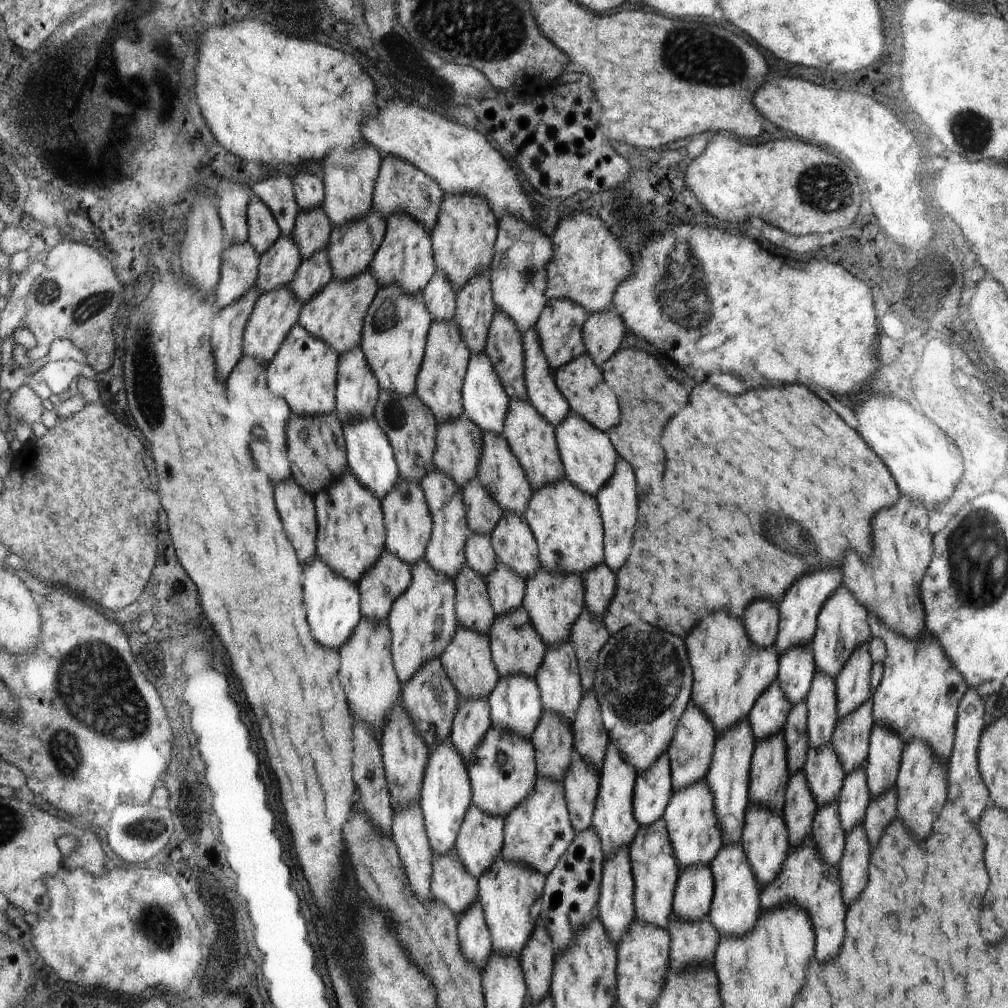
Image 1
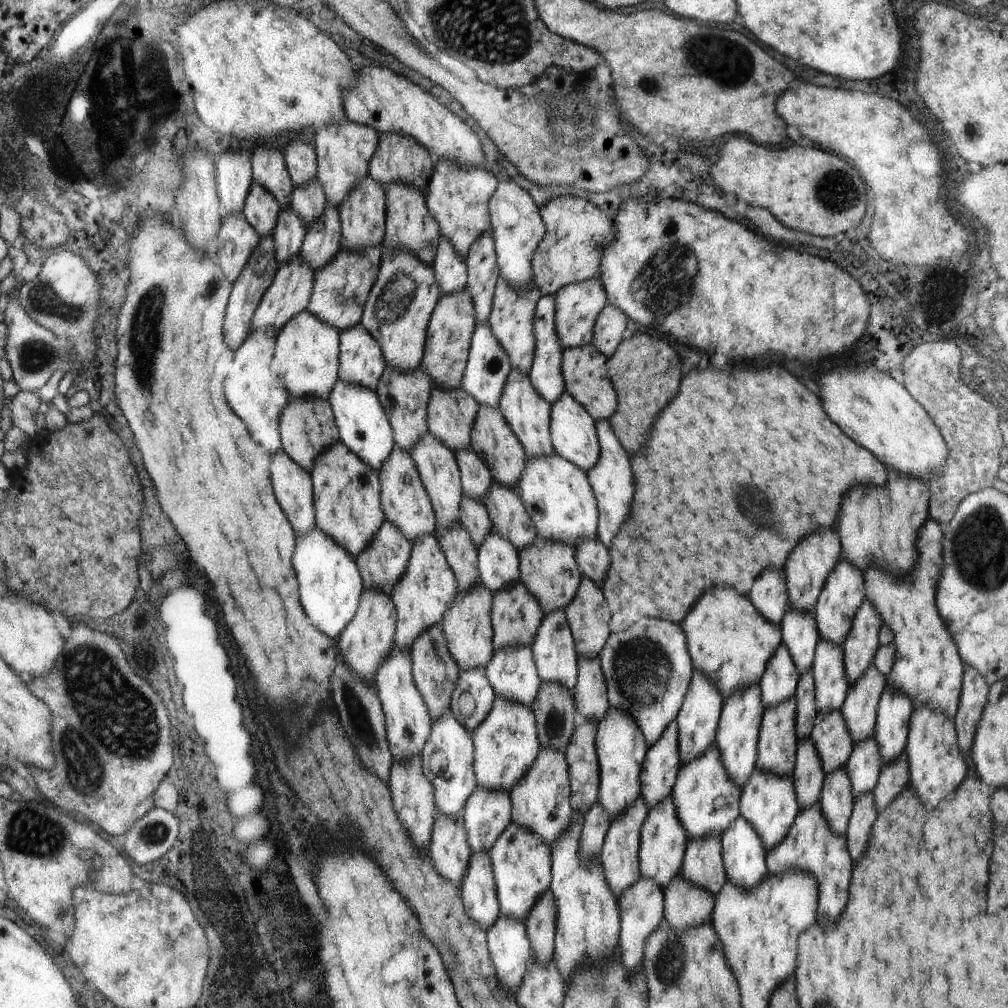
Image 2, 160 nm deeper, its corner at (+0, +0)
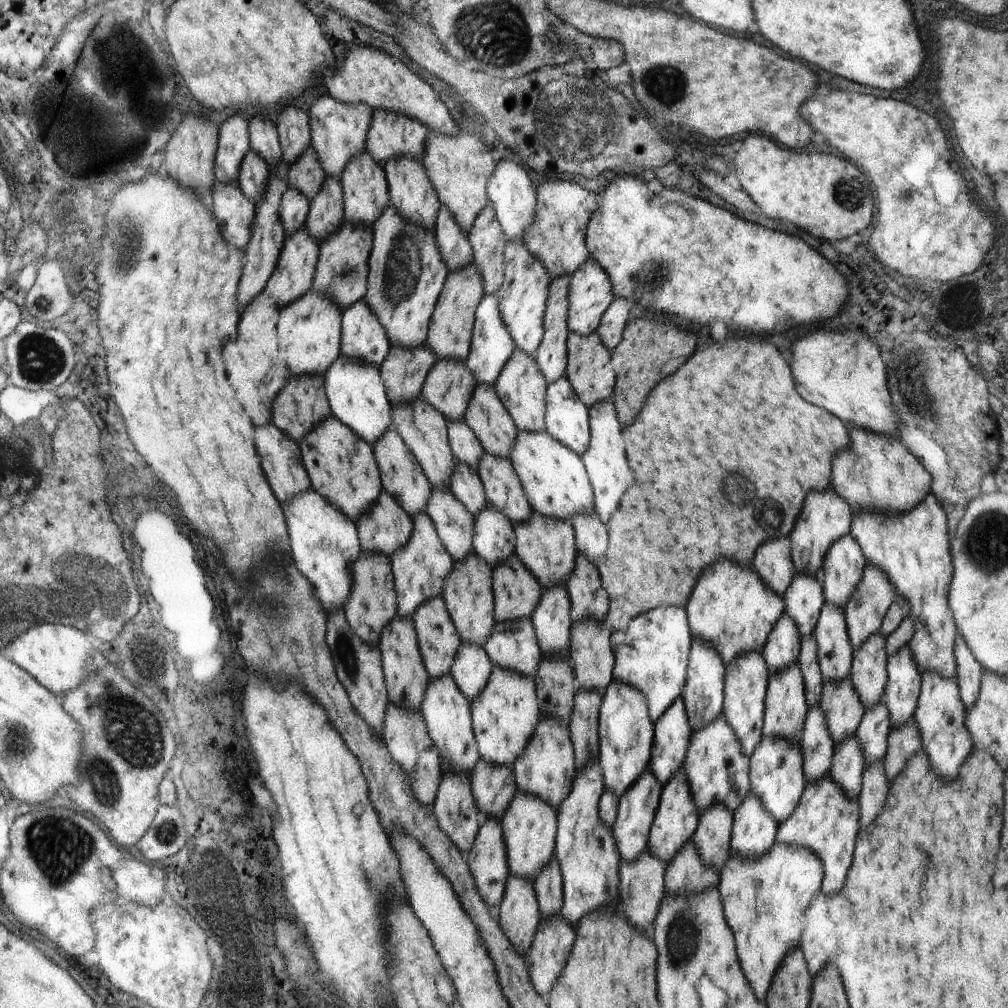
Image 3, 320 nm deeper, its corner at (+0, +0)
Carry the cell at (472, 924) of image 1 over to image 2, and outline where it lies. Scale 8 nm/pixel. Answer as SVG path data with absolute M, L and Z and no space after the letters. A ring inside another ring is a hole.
M489 851L471 853L461 889L467 915L480 928L488 930L501 915Z

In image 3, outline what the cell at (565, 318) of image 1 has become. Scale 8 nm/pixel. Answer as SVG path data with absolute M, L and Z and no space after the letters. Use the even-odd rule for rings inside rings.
M588 258L571 276L570 332L596 333L603 315L614 300L614 285L603 265Z

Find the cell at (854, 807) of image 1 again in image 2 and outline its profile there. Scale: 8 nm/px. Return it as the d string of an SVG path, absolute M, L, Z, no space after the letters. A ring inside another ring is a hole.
M873 733L868 738L856 741L845 764L855 798L873 790L880 776L883 758Z

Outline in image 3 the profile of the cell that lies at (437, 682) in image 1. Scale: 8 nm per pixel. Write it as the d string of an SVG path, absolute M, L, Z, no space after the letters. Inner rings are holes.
M443 595L435 596L430 602L424 603L411 616L411 619L415 624L415 631L418 633L419 649L423 655L423 663L426 665L431 678L442 679L444 675L450 675L452 664L456 660L456 654L462 647L462 638L459 636L459 631L447 611Z

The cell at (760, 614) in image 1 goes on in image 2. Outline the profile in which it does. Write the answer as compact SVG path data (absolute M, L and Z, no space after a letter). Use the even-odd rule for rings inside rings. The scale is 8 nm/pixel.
M778 567L768 568L760 580L756 580L756 588L752 588L752 604L756 604L768 621L777 625L782 620L789 604L786 584L786 573Z

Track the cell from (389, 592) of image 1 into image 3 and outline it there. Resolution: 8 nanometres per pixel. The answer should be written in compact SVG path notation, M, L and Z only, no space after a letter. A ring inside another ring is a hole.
M384 490L374 508L354 522L363 550L387 557L398 554L408 544L414 528L414 520L395 497Z

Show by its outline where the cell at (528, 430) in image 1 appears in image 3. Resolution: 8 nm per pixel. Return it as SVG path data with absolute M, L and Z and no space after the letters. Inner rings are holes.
M516 348L516 356L512 356L512 364L504 369L504 376L499 376L493 384L500 400L507 407L508 414L512 417L519 431L540 432L546 430L547 387L549 382L543 375L538 361L534 355Z

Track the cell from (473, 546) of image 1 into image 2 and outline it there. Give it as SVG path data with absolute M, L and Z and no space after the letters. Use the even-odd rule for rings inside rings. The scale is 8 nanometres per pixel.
M462 493L462 498L459 506L460 522L471 533L471 537L475 541L476 546L480 544L483 536L489 533L493 524L489 517L488 509L482 499L466 495Z

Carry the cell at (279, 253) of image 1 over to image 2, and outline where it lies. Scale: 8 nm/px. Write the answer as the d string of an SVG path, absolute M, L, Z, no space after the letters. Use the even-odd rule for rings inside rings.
M291 206L281 209L276 226L272 230L276 258L280 265L300 254L307 229L305 222L301 220L296 211L292 210Z

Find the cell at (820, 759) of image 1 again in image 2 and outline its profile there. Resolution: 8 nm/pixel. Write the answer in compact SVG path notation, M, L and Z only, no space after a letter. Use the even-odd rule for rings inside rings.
M840 709L818 711L811 738L821 758L825 776L837 768L844 768L855 742Z

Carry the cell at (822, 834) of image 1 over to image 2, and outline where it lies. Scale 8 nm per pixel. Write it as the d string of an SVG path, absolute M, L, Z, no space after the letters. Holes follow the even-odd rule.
M845 766L833 770L824 777L819 804L832 830L838 834L845 834L854 801L853 786Z

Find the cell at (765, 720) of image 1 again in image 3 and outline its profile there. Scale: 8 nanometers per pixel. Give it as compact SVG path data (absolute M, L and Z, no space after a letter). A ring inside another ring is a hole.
M784 613L778 618L762 648L770 671L782 670L797 662L801 637L799 628L790 615Z

